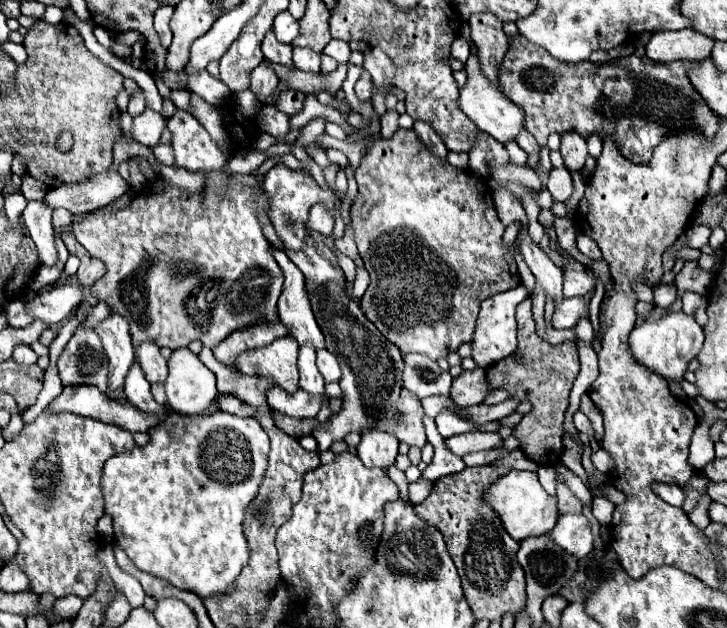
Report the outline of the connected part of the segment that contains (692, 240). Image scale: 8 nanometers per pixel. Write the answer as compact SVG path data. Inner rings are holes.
M694 225L686 231L686 246L690 248L700 248L707 244L711 234L711 229L704 225Z

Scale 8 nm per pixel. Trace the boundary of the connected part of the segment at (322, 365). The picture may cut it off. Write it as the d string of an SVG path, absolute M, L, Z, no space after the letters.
M318 350L318 360L316 360L316 364L318 364L318 370L320 370L320 374L324 376L326 384L330 384L330 382L340 382L342 372L340 372L340 366L338 366L336 356L332 356L328 350Z

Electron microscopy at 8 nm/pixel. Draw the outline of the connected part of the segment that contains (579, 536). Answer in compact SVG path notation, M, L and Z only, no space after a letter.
M562 514L558 516L556 528L550 532L552 540L576 558L584 558L594 550L594 534L584 514Z

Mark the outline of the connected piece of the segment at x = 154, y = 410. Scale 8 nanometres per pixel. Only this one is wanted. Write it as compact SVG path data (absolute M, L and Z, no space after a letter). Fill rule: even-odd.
M134 362L128 376L126 376L126 386L124 386L126 398L132 406L136 406L138 410L142 410L144 414L152 414L158 420L164 420L164 416L168 414L168 410L158 404L152 394L150 394L150 384L148 380L144 380L144 372L140 370L140 366Z

